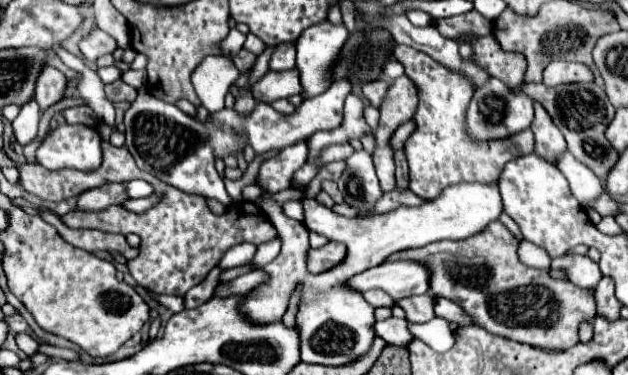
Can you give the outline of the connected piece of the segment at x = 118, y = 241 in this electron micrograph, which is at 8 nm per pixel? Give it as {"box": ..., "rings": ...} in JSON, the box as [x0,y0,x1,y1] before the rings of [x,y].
{"box":[39,208,137,260],"rings":[[[39,208],[39,216],[53,224],[61,234],[63,238],[77,246],[77,248],[83,248],[87,252],[119,252],[121,256],[125,256],[125,260],[131,260],[137,256],[137,248],[131,248],[127,246],[125,242],[125,236],[121,234],[103,234],[99,230],[73,230],[73,228],[67,228],[53,212],[45,210],[45,208]]]}

